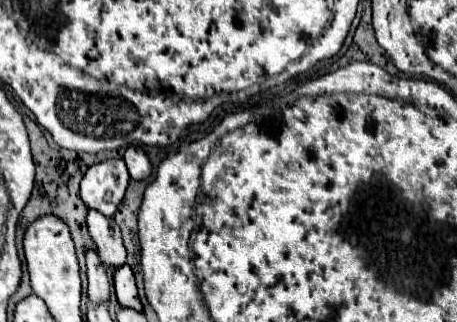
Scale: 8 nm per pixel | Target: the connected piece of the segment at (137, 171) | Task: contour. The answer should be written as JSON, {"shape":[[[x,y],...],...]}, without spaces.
{"shape":[[[130,145],[124,153],[124,163],[128,167],[128,173],[134,181],[142,181],[146,177],[150,177],[150,171],[152,171],[152,165],[146,157],[146,153],[142,151],[142,147],[134,147]]]}

